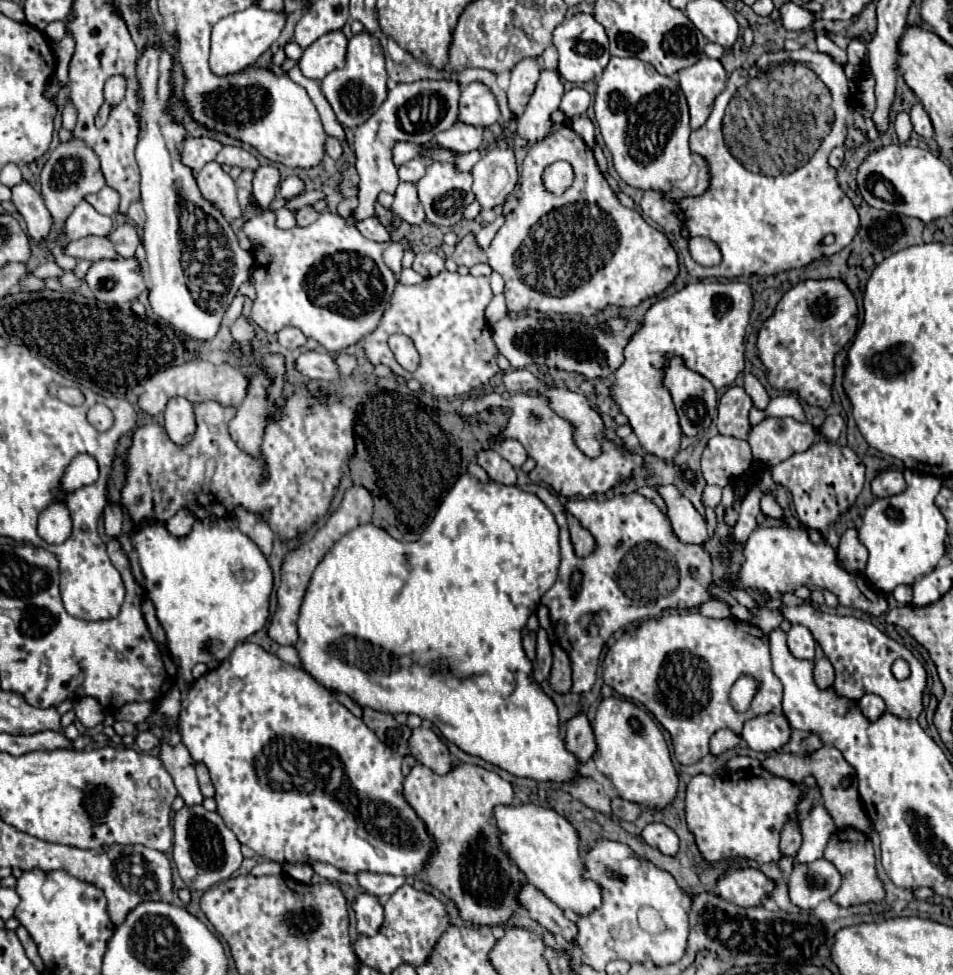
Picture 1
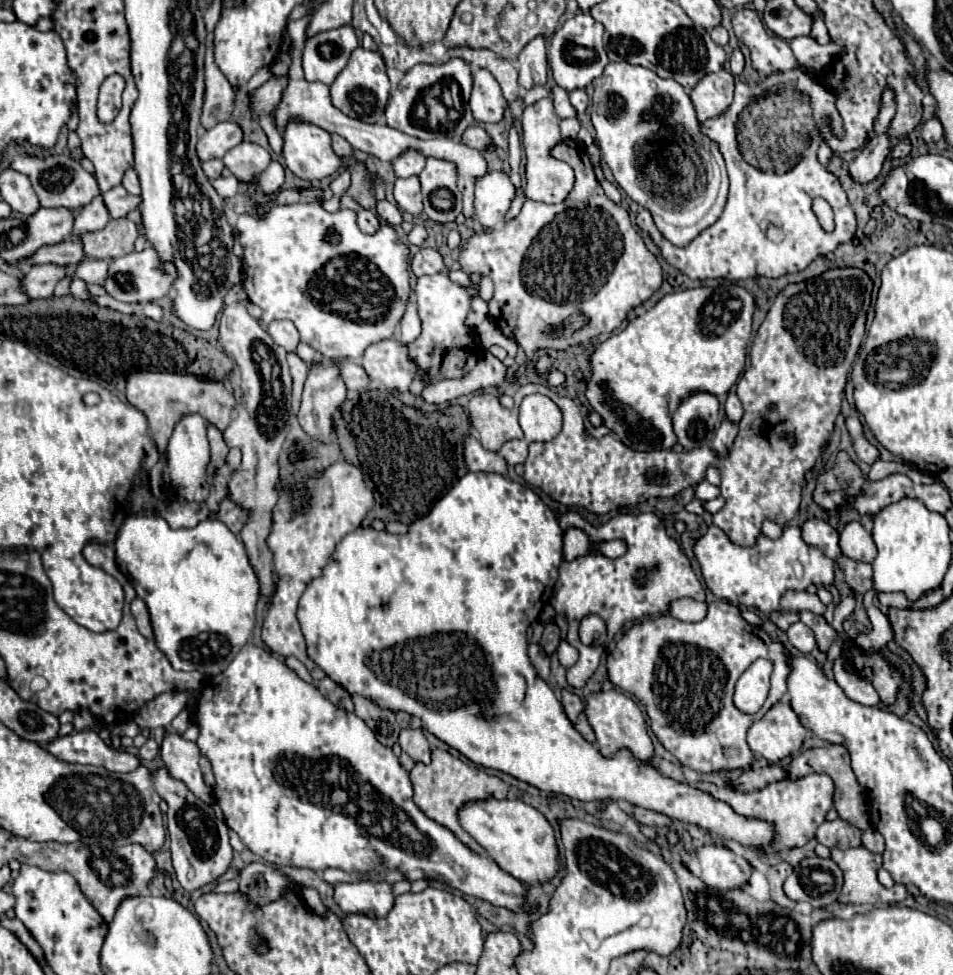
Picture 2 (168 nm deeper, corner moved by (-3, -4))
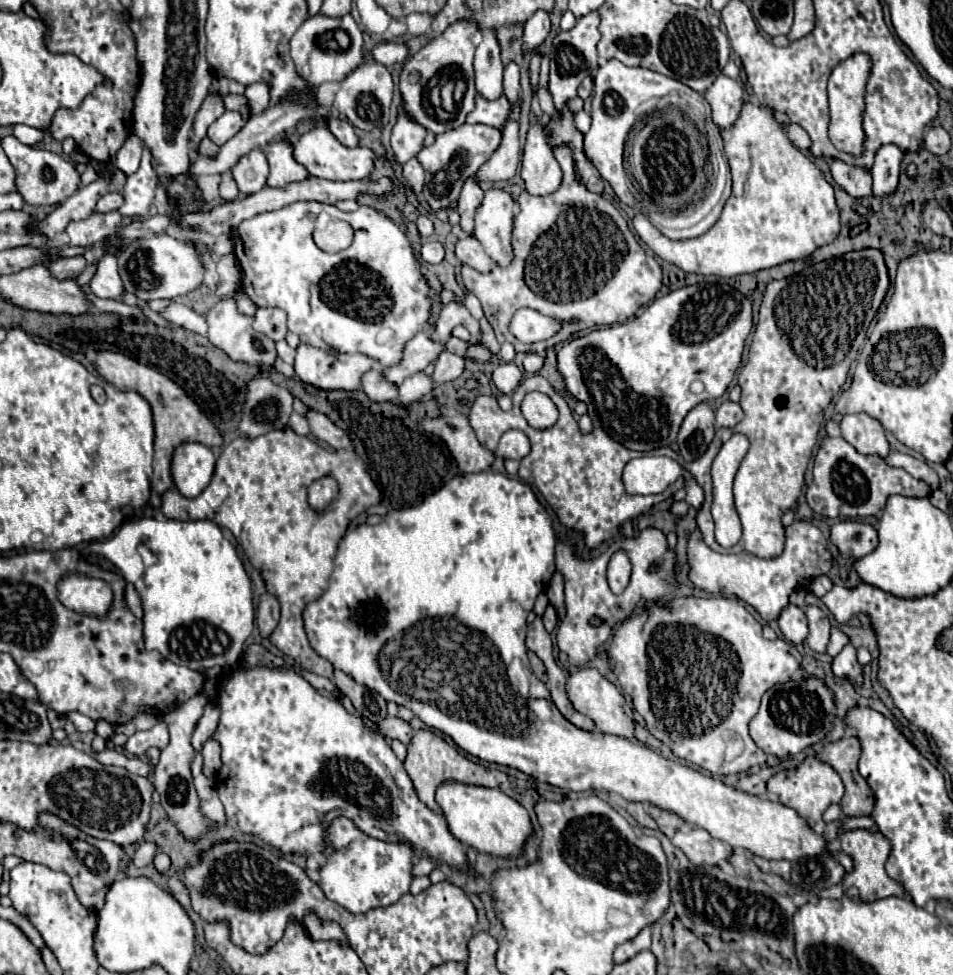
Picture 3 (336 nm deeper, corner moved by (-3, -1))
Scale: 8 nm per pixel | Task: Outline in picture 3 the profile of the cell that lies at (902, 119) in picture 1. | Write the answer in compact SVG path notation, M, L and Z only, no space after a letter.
M883 145L871 167L873 175L873 195L883 197L895 191L899 183L899 165L903 159L903 151L897 145Z

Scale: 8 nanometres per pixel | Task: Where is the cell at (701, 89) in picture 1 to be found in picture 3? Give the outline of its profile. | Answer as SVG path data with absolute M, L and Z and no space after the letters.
M719 75L713 85L705 91L705 99L711 105L713 111L713 121L719 129L729 127L743 105L743 87L735 81L729 79L727 75Z

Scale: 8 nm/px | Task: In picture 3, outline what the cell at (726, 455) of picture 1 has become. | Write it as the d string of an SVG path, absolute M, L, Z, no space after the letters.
M725 401L719 409L717 409L717 419L715 419L715 427L721 429L733 429L739 421L743 419L743 411L739 407L739 403L731 403L731 401Z

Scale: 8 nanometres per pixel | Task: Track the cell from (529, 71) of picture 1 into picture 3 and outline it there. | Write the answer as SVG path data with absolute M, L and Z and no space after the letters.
M537 11L527 23L525 23L525 31L523 31L523 53L531 55L535 53L541 43L547 39L551 31L551 21L549 21L549 13L545 11Z

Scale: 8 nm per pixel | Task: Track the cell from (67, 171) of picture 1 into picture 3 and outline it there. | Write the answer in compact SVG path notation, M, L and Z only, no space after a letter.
M5 137L1 141L1 145L3 145L11 165L15 167L19 195L27 203L31 203L31 205L59 205L61 201L71 197L79 189L81 175L77 173L75 165L71 161L65 161L63 157L59 157L57 153L51 153L51 151L45 151L39 147L31 147L31 145L23 145L15 137Z

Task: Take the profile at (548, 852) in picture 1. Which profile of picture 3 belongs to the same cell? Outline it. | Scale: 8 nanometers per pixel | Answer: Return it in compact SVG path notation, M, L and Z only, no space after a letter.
M447 781L443 783L443 787L439 787L435 799L443 809L443 815L447 817L449 831L461 843L467 843L481 853L519 859L525 851L527 839L533 835L533 823L527 809L499 789Z

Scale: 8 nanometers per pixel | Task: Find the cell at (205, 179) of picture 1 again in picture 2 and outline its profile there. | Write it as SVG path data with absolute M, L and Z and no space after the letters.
M211 158L211 160L203 162L203 172L209 176L209 180L219 178L221 176L221 170L223 170L223 162L219 158Z

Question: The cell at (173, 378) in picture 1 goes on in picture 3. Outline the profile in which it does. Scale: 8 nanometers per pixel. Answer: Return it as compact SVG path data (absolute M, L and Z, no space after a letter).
M99 351L97 355L97 371L113 383L121 391L135 391L139 393L153 411L153 423L155 423L155 457L153 457L153 477L151 477L151 487L155 493L165 493L167 489L173 487L173 479L169 473L171 465L171 455L173 449L183 443L183 441L197 441L207 447L221 447L223 445L223 435L221 431L213 425L213 421L201 411L201 407L167 375L161 375L157 369L141 365L125 355L111 353L111 351Z

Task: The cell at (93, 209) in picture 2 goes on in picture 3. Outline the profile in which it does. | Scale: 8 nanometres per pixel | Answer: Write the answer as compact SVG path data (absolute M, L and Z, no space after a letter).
M105 193L97 205L95 205L95 213L109 213L109 211L117 211L123 205L123 197L119 193Z

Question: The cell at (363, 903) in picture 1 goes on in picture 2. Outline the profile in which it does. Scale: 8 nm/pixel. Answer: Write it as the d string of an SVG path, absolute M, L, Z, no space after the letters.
M371 880L335 884L333 898L339 904L339 908L347 914L363 912L375 918L385 916L395 902L395 894L389 882L371 882Z

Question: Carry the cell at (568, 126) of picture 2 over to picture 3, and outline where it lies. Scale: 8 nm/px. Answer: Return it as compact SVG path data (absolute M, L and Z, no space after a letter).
M539 86L537 90L537 94L539 99L539 104L541 106L543 113L548 114L549 117L552 117L554 119L560 119L560 114L555 109L549 91Z

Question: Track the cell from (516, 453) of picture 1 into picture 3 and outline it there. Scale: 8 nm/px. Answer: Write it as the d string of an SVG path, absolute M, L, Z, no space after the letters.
M507 431L501 437L495 455L501 459L523 459L529 453L529 449L529 439L523 431Z

